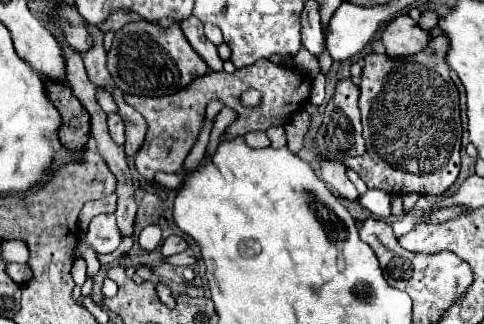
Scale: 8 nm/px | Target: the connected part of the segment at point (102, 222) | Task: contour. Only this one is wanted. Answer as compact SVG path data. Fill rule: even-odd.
M101 214L101 216L93 218L89 228L87 228L87 234L83 236L83 242L87 246L91 246L97 254L113 252L121 242L119 228L115 224L115 216L113 214Z

